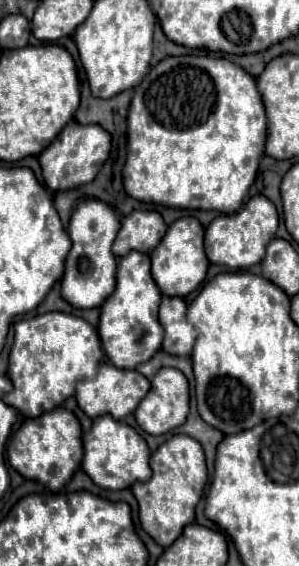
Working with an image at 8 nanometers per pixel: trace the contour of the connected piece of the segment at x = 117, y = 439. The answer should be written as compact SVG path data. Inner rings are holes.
M110 414L94 418L92 428L83 436L84 456L82 470L106 490L130 488L134 482L146 482L152 474L148 466L150 450L144 438L128 424L112 418Z

